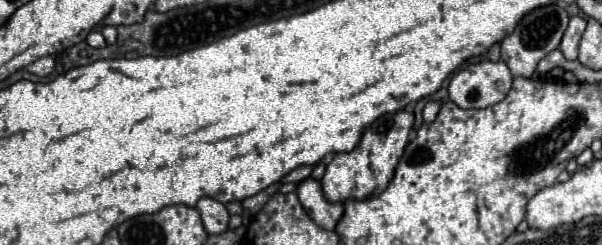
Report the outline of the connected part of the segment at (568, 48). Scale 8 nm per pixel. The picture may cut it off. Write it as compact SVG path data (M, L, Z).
M573 16L569 20L569 26L565 30L565 36L563 36L563 42L561 42L561 52L565 54L567 60L577 60L577 50L579 50L579 42L581 42L581 36L585 32L585 18L579 18L579 16Z

